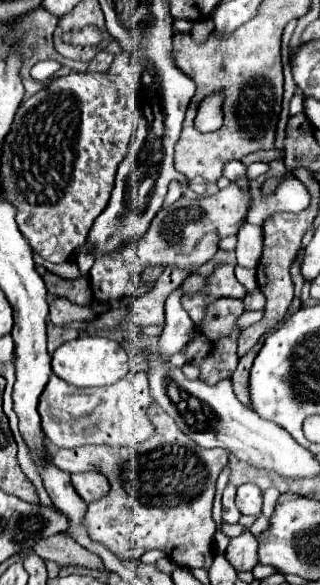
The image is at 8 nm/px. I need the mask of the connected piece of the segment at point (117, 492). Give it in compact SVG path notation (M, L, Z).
M152 403L152 423L156 435L136 449L112 449L108 445L84 445L76 449L58 449L54 465L92 465L110 481L110 493L92 501L84 513L84 527L92 541L108 547L122 561L136 561L150 549L160 549L176 565L210 569L214 561L212 503L216 479L228 465L224 449L202 449L190 441L174 419Z

